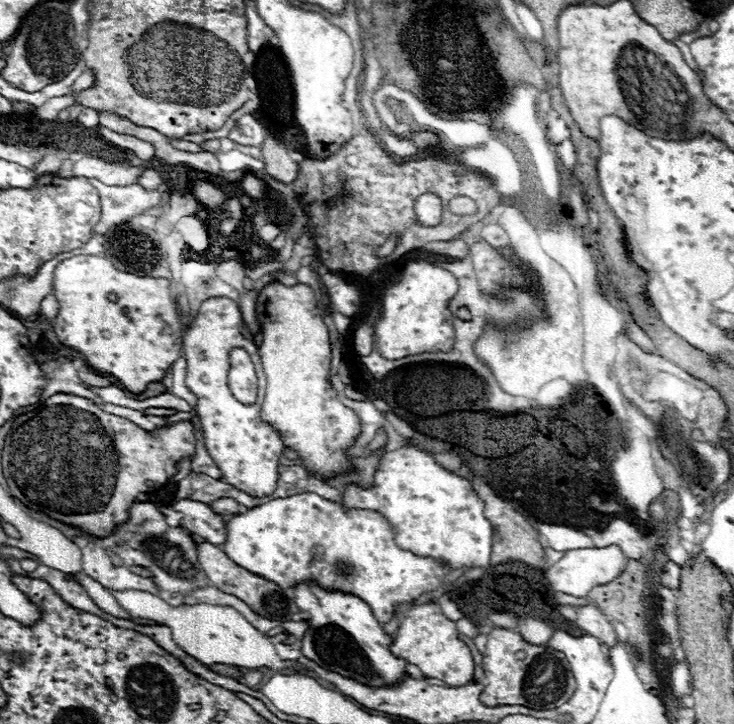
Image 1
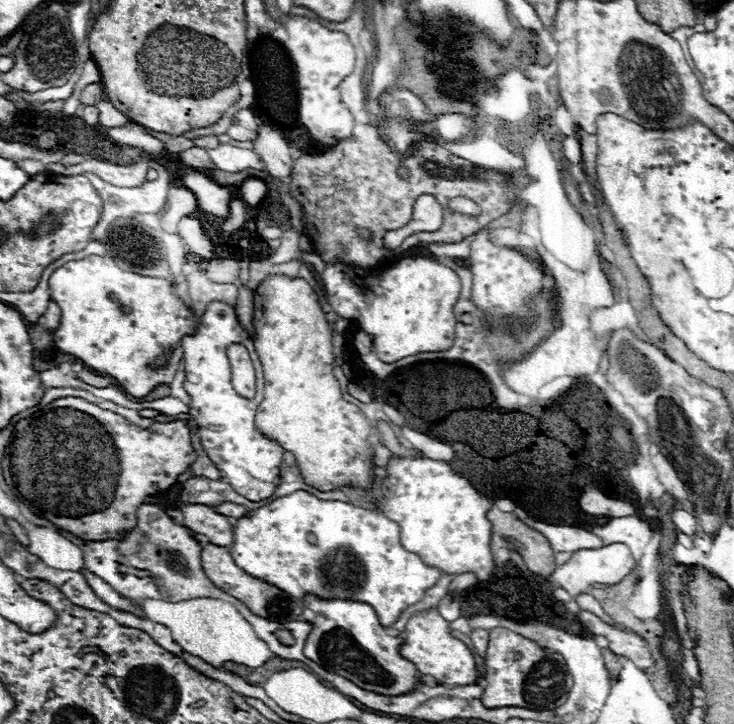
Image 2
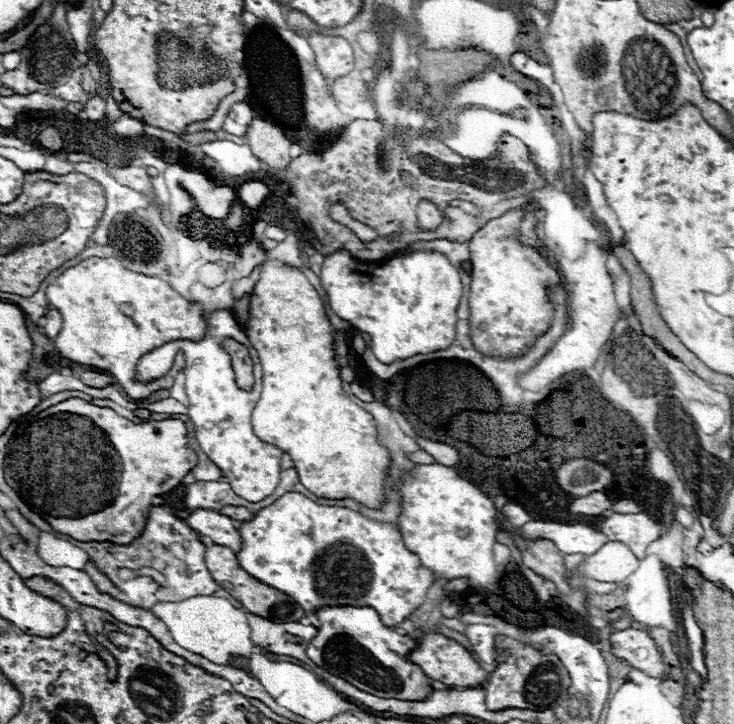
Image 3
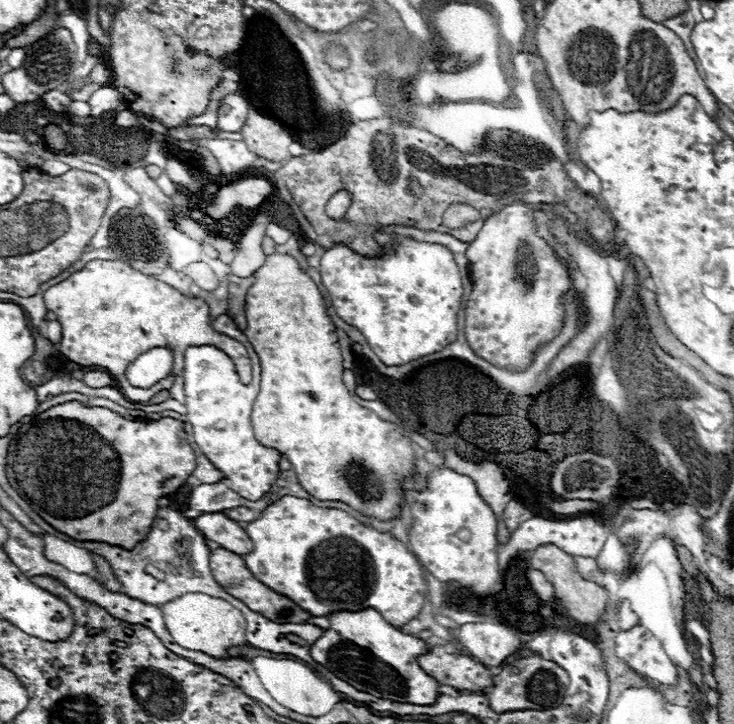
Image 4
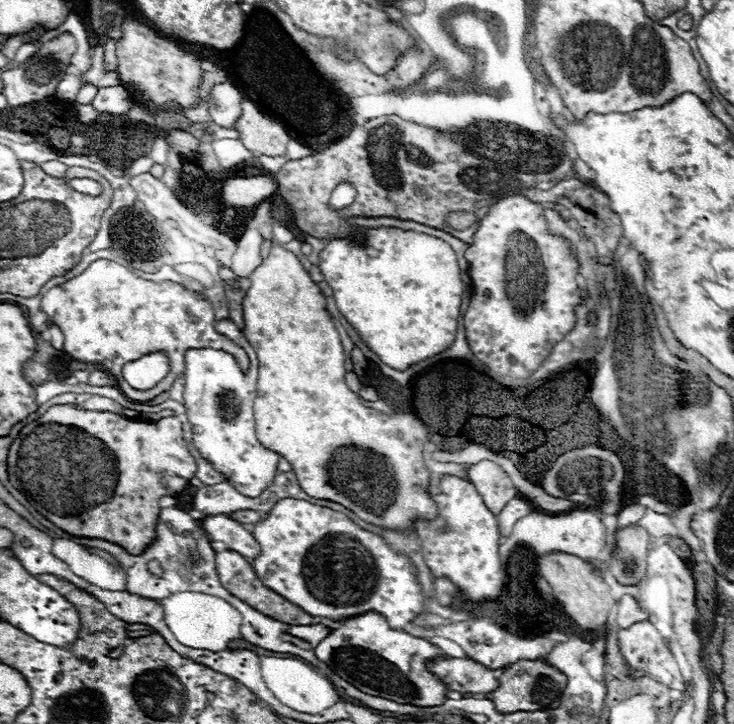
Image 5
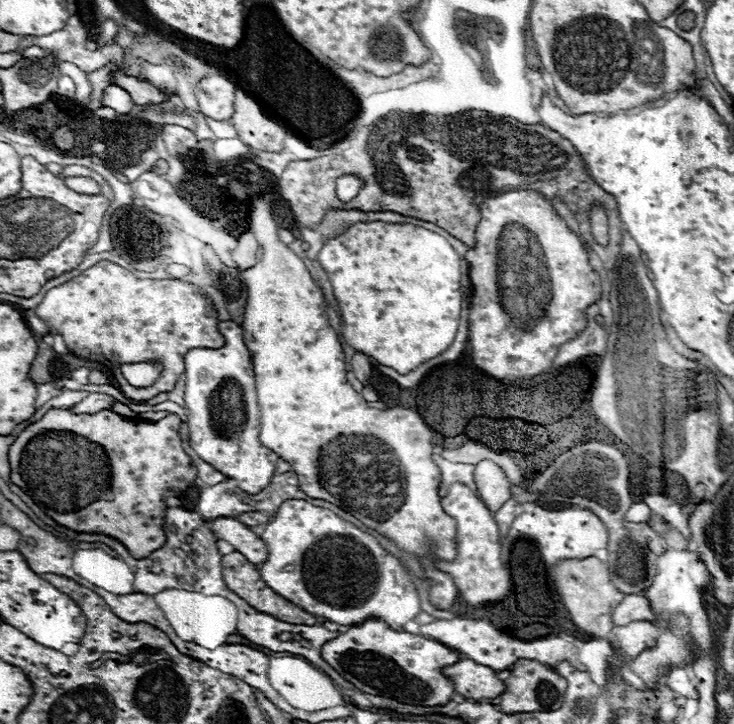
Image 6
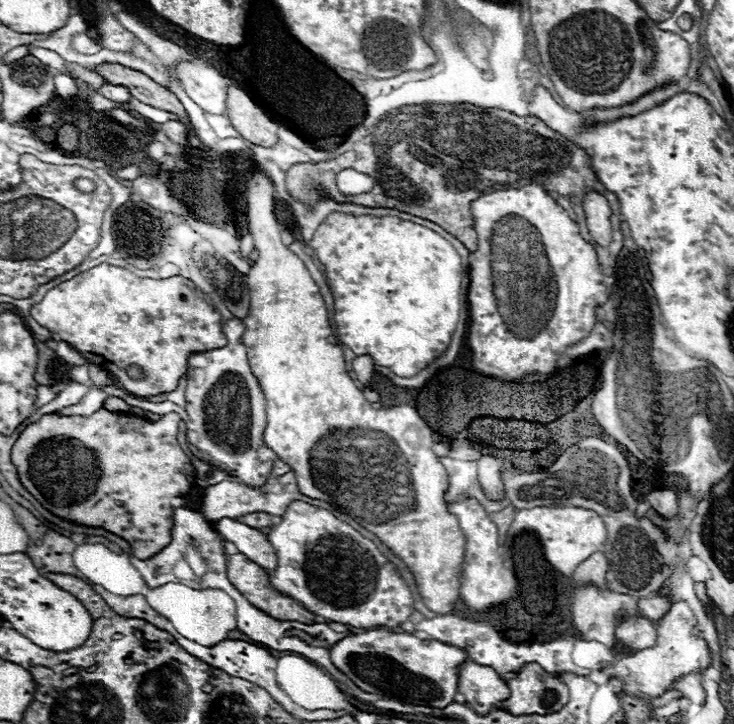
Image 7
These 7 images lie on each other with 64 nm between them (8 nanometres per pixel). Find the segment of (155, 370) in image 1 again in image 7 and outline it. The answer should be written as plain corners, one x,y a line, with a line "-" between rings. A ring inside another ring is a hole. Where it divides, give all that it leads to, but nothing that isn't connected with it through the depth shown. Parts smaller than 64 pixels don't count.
98,264
74,276
72,280
66,280
56,288
48,290
46,296
30,308
30,314
38,324
42,324
60,340
70,344
86,360
100,366
106,364
104,368
118,378
120,386
138,398
172,392
178,386
178,380
188,372
188,356
192,352
214,350
226,344
226,338
220,330
220,314
212,304
208,304
200,294
196,294
194,284
190,280
180,276
172,276
166,280
138,278
132,272
112,264
-
132,364
146,370
144,380
130,380
126,376
124,368

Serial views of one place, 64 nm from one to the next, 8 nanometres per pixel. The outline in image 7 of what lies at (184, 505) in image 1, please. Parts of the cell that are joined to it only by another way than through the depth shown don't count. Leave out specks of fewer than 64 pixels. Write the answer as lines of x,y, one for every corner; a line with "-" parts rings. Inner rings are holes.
230,518
216,520
212,526
222,540
232,542
238,552
242,552
248,560
256,562
266,570
272,570
272,566
276,566
276,552
272,550
272,544
268,542
266,534
262,534
260,530

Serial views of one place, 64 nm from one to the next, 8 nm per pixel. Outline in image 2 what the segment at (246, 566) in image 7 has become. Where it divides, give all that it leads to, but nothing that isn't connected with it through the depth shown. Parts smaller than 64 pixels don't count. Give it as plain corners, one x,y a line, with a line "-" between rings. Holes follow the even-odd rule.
206,544
202,548
202,554
200,554
200,560
202,560
202,570
204,574
212,580
214,586
218,586
220,590
224,590
226,594
242,600
250,612
254,612
256,616
262,616
262,618
268,618
268,620
276,620
276,622
290,622
290,620
296,620
296,616
302,614
302,604
286,594
284,590
260,580
260,578
254,578
250,574
246,574
242,568
238,568
230,556
230,552
222,546
214,546
214,544

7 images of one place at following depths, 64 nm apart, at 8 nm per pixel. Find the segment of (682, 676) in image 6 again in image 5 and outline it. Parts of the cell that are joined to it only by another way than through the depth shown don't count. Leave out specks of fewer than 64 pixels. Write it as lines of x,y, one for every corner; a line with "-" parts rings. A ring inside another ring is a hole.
638,622
632,628
620,630
618,648
630,668
652,676
668,688
686,690
676,660
666,650
662,636
648,622

